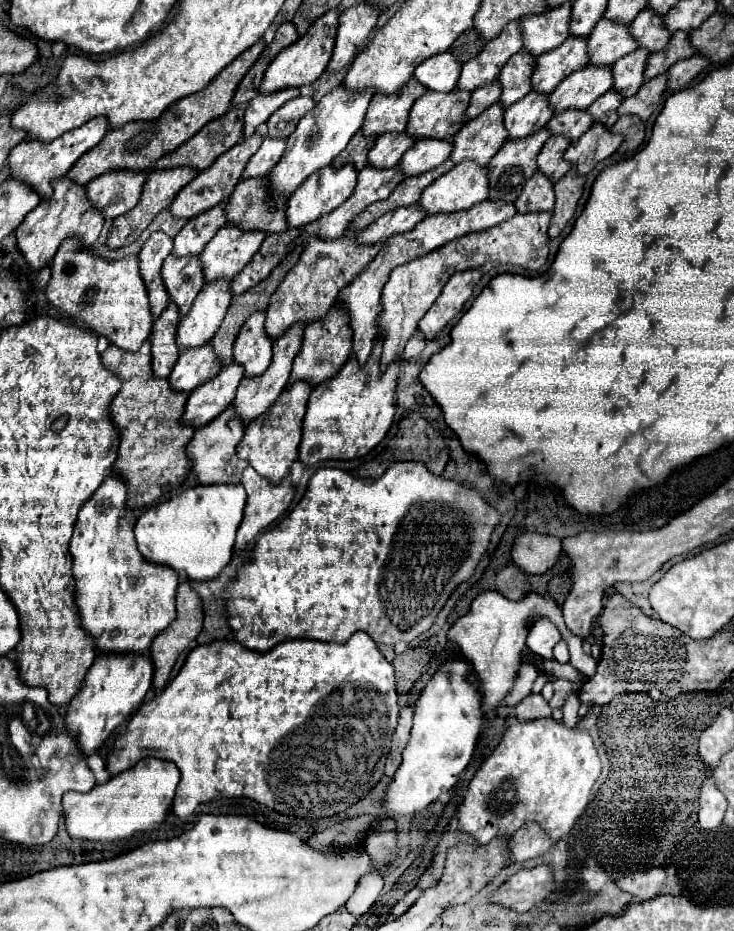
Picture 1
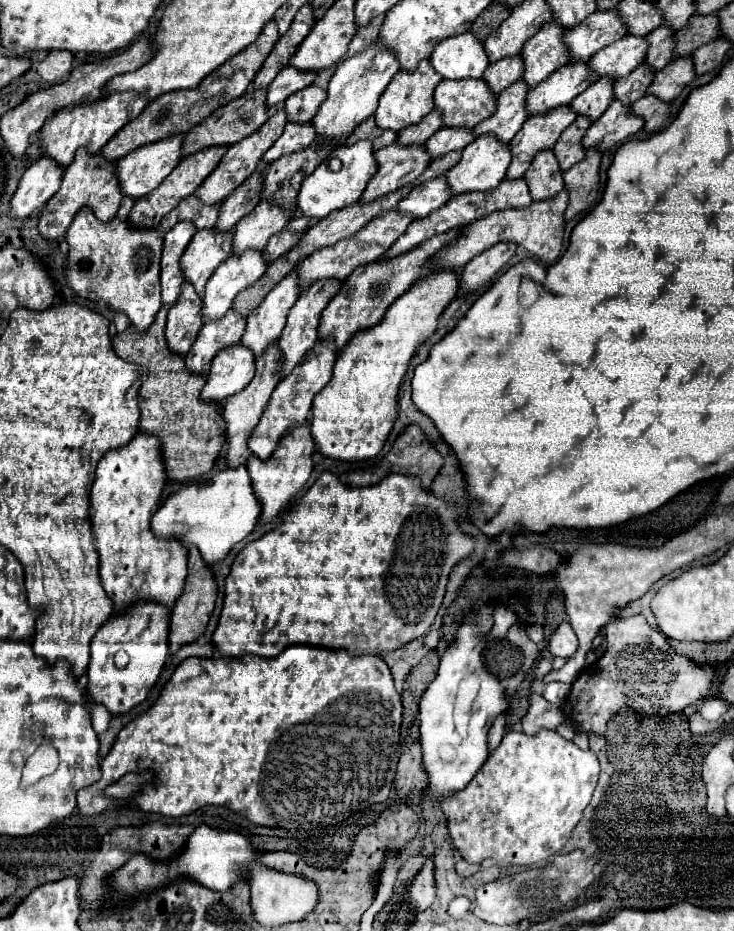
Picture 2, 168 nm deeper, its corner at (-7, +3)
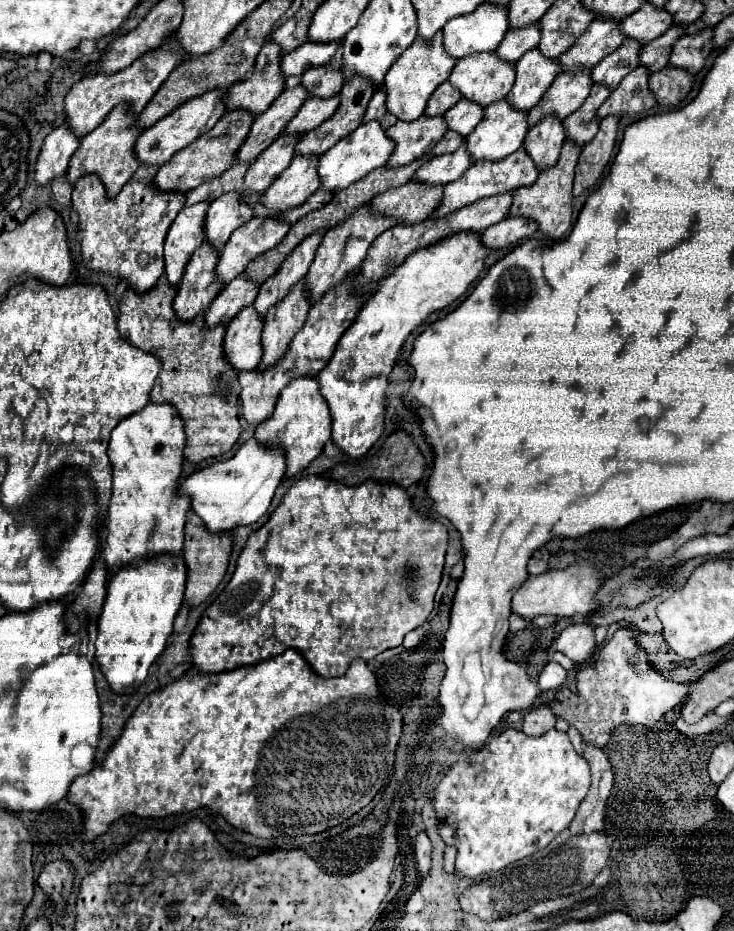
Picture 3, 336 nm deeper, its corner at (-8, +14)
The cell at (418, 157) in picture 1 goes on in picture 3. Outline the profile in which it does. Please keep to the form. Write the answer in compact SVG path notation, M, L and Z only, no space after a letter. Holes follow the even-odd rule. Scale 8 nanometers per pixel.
M461 98L453 108L449 108L443 114L443 118L445 118L449 130L455 130L465 138L481 122L483 106L467 100L467 98Z

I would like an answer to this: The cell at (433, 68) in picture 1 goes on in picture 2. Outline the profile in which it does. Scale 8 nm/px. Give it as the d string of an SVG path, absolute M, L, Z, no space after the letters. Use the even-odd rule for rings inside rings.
M472 33L438 43L430 63L442 79L478 79L488 67L484 45Z

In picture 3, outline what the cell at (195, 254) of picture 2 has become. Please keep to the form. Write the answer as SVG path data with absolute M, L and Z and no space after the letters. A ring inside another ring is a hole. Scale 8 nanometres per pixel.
M237 190L225 192L209 206L205 220L205 240L213 248L221 250L229 240L229 236L233 234L233 230L237 230L241 224L245 224L251 218L253 218L253 210L245 202L243 194Z

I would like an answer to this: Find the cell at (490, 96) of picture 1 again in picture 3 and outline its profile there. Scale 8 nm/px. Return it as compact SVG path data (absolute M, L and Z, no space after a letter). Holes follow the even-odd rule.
M539 22L523 26L523 28L509 30L507 36L503 38L503 42L499 44L499 48L495 52L503 60L515 64L527 50L537 48L537 46L539 46Z

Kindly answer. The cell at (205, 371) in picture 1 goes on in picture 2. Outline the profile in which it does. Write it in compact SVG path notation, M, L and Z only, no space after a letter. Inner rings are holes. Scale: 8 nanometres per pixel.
M232 309L222 319L214 323L204 323L194 345L184 355L186 369L198 375L204 373L204 369L212 363L212 359L222 349L228 349L240 343L244 327L246 327L246 319L238 319L238 315L234 315Z

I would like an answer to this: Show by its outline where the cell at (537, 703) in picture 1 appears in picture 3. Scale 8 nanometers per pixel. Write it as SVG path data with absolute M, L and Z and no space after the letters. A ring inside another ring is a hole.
M539 706L539 708L533 708L531 712L525 714L525 720L523 720L523 732L527 736L543 736L545 732L549 732L551 728L555 726L555 716L551 712L551 708L547 706Z

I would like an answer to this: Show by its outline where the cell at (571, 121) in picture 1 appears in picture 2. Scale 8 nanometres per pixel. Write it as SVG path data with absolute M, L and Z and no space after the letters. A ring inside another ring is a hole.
M598 79L592 83L586 91L582 91L576 99L572 99L570 107L578 113L590 119L594 123L614 101L612 97L612 79Z

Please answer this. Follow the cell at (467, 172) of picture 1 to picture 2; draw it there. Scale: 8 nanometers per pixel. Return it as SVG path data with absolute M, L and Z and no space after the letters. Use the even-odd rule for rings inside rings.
M480 135L476 137L464 151L462 151L462 159L450 169L446 171L446 183L450 189L450 195L462 195L462 193L472 193L472 191L490 191L494 187L498 187L498 183L502 183L504 173L510 165L510 149L508 145L500 145L496 143L496 139L490 139L490 135Z

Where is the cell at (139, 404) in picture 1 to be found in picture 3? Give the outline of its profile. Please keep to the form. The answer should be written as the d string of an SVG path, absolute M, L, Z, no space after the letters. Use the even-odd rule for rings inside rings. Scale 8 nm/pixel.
M165 274L151 290L143 294L127 286L121 298L123 302L119 302L121 314L117 328L129 344L161 358L163 372L157 376L151 402L169 402L179 410L187 434L185 458L191 462L203 462L229 452L237 442L241 434L237 410L241 386L237 380L237 370L227 362L223 352L225 324L213 328L205 326L203 312L191 322L179 320L173 310L175 296L177 286L169 284Z

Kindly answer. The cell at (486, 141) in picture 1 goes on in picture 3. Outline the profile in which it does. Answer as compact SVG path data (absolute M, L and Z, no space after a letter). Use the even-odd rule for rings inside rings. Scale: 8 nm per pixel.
M533 48L521 56L515 68L517 80L507 100L517 110L531 110L543 98L555 76L561 72L561 62L557 58L551 60L543 56L539 48Z

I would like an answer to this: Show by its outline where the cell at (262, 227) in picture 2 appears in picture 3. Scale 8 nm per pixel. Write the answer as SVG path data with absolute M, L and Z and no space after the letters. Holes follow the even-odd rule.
M295 156L291 166L263 194L263 206L269 210L289 210L307 200L319 188L319 156Z

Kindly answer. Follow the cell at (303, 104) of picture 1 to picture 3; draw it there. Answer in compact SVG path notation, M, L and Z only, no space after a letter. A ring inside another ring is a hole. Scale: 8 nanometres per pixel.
M329 66L309 68L309 70L303 74L301 84L309 90L311 96L329 98L329 96L335 96L337 92L341 92L343 72L341 72L341 70L331 70Z

